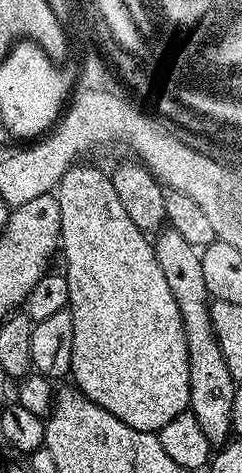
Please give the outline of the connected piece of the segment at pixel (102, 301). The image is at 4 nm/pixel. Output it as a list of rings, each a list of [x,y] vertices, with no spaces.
[[[72,165],[65,172],[57,187],[57,197],[61,204],[61,258],[67,261],[65,273],[69,280],[69,309],[73,316],[73,360],[71,361],[70,377],[74,385],[93,404],[105,408],[105,412],[113,412],[117,420],[129,424],[129,428],[157,432],[173,420],[173,416],[188,413],[191,405],[189,396],[189,352],[185,340],[185,328],[181,320],[181,312],[177,308],[177,300],[173,300],[173,292],[169,292],[169,284],[165,280],[165,272],[161,272],[161,264],[157,264],[157,256],[152,239],[140,230],[133,220],[129,220],[129,212],[121,208],[121,200],[117,200],[117,191],[114,190],[110,177],[102,174],[95,166]]]

